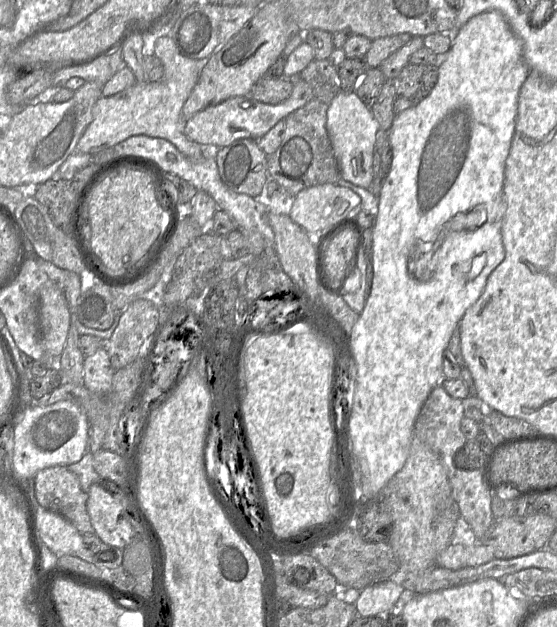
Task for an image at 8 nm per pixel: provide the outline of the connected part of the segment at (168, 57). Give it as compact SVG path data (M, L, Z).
M157 34L150 39L149 49L158 57L164 67L163 77L156 82L136 82L132 87L111 97L100 97L92 108L92 117L80 137L76 152L96 154L135 135L163 138L171 142L184 156L192 162L202 162L201 145L190 140L183 132L182 108L196 86L205 60L191 59L183 56L173 39L167 34Z

